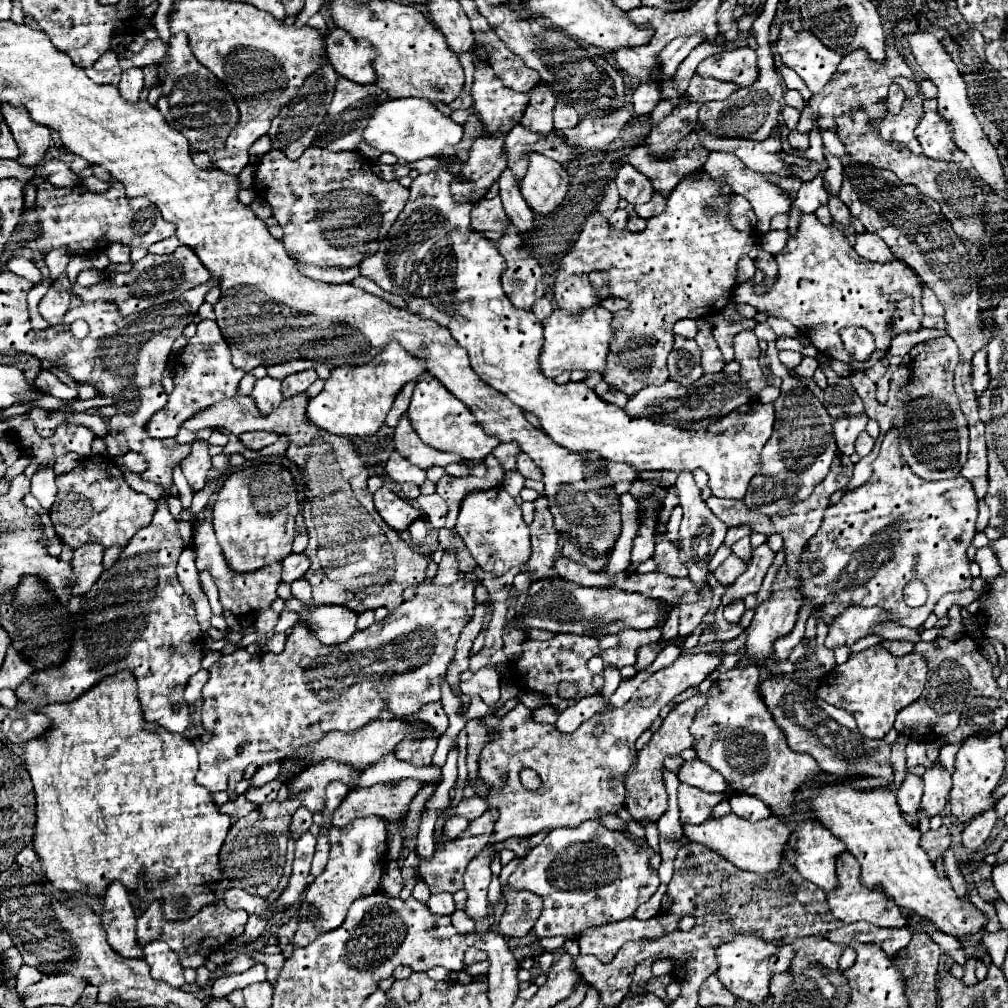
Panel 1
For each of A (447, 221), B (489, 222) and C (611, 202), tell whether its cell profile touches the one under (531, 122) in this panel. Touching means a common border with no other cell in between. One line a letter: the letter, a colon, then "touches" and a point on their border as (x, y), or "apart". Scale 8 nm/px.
A: apart
B: apart
C: apart

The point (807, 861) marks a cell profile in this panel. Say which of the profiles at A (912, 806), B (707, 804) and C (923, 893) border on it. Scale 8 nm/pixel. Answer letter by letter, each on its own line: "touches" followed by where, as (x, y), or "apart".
A: apart
B: apart
C: touches (833, 834)

